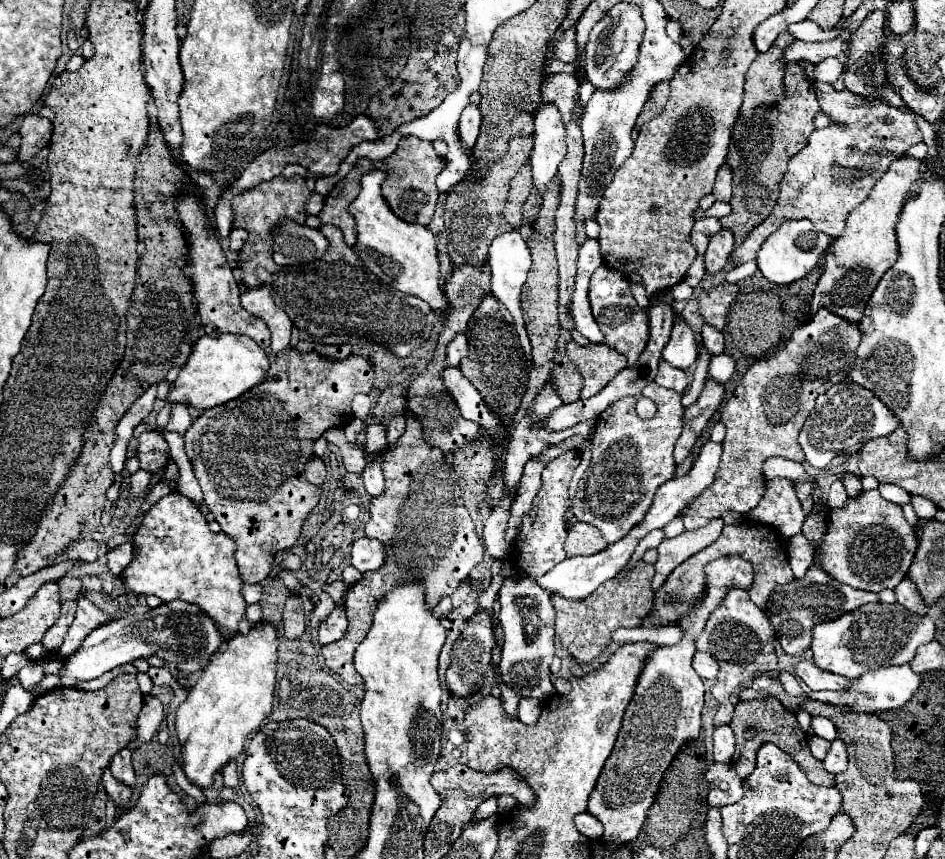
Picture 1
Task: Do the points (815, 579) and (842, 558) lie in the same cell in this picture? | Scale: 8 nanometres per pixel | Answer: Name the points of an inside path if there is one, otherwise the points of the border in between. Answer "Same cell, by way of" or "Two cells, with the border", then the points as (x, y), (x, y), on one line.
Two cells, with the border (817, 564), (822, 571), (825, 571), (825, 574), (828, 574), (837, 582), (849, 585), (854, 589), (878, 594)

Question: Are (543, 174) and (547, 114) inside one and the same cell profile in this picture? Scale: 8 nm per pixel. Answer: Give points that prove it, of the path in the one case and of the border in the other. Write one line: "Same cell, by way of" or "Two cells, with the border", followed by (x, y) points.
Same cell, by way of (542, 144)

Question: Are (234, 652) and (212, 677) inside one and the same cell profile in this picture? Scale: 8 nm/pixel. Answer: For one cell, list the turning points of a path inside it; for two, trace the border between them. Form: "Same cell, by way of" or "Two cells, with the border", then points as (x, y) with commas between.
Same cell, by way of (224, 667)

